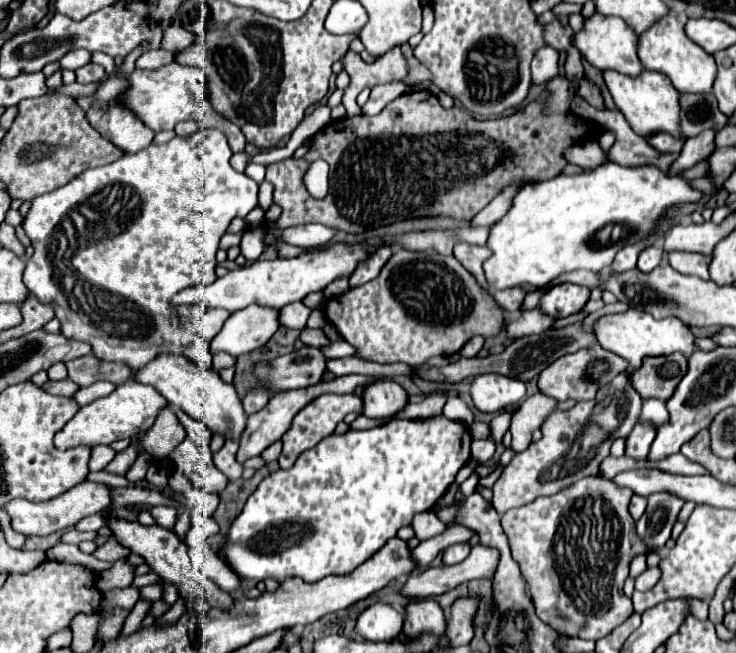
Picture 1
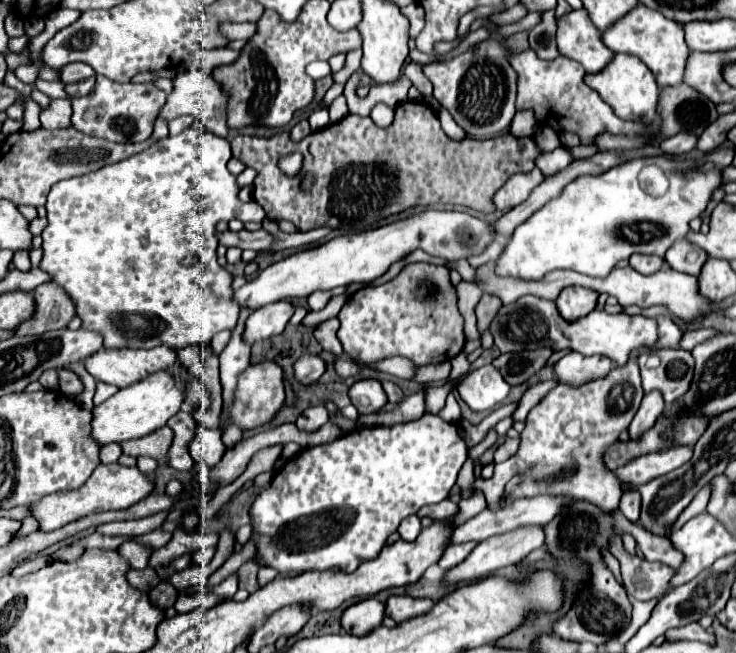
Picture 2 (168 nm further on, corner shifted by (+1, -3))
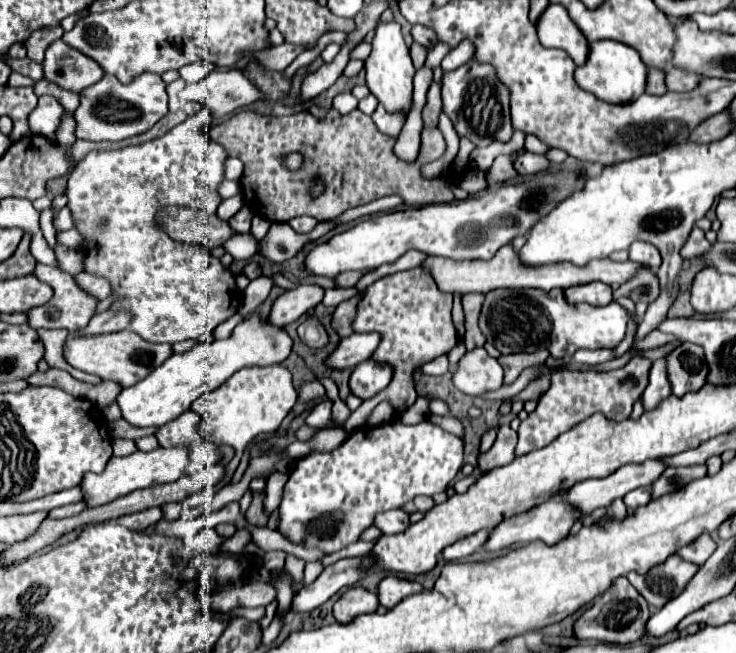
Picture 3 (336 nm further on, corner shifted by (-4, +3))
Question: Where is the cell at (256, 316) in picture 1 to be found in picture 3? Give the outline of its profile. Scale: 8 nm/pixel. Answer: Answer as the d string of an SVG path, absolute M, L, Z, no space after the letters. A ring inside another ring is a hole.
M300 285L292 291L284 291L270 309L268 323L276 327L286 327L300 319L308 309L316 307L324 297L324 289L318 285Z

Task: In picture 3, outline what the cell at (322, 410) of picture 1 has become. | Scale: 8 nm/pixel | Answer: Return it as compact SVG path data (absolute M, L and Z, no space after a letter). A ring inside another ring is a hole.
M328 399L320 401L320 403L310 411L310 415L306 417L306 423L308 423L310 427L316 427L316 429L326 429L326 427L330 427L330 419L332 419L330 409L332 409L332 403L330 403Z

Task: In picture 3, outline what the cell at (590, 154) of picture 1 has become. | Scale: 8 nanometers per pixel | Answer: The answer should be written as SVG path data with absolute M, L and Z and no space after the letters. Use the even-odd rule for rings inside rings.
M524 153L516 159L514 163L514 169L520 173L520 175L534 175L534 173L540 173L540 171L546 171L550 167L550 161L546 155L536 155L536 153Z

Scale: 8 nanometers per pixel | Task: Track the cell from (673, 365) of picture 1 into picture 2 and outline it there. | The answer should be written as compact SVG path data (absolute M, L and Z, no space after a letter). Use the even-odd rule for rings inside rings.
M651 349L639 355L645 393L659 389L669 407L685 395L693 379L693 355L681 349Z

